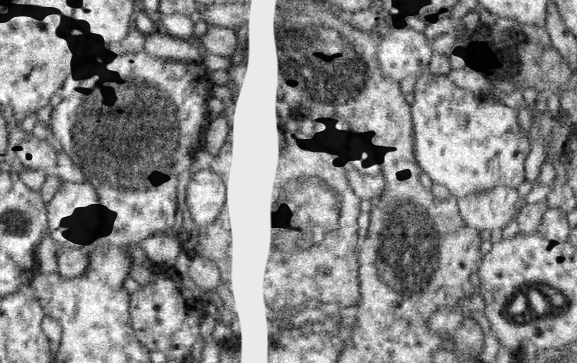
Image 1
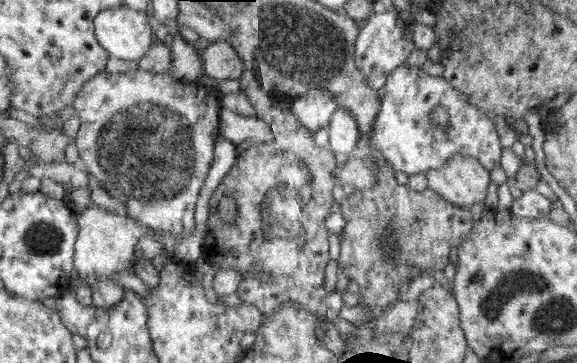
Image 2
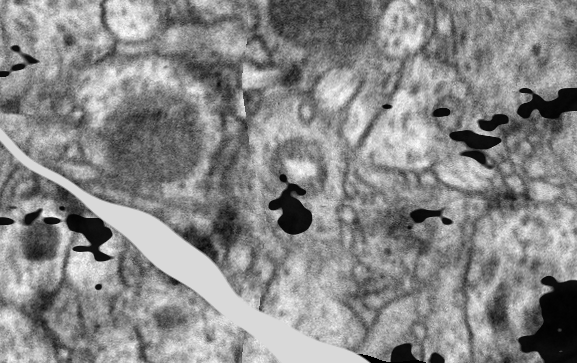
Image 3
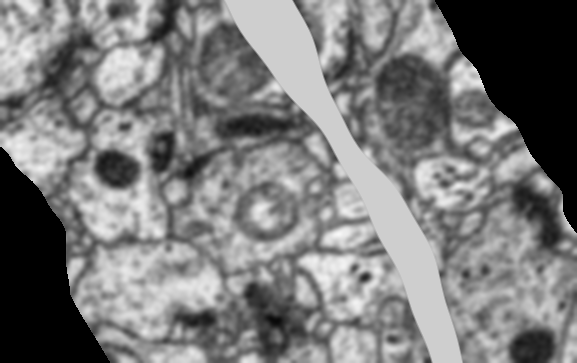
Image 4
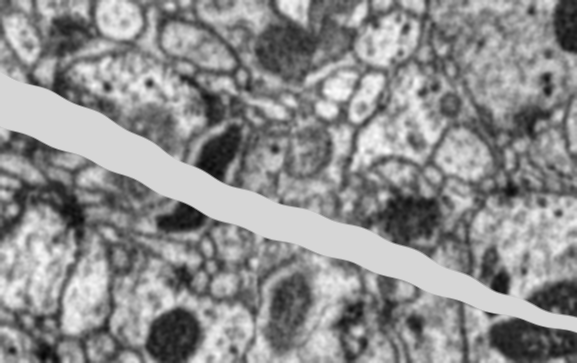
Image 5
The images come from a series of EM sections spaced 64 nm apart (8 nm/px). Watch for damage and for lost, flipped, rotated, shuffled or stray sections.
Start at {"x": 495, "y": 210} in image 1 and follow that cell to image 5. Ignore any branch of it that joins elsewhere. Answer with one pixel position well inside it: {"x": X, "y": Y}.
{"x": 465, "y": 156}

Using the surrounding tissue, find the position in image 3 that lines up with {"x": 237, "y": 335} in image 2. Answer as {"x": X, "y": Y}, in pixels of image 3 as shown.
{"x": 230, "y": 338}

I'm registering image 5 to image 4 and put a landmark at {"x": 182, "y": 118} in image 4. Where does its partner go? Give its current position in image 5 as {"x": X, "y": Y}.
{"x": 159, "y": 245}

